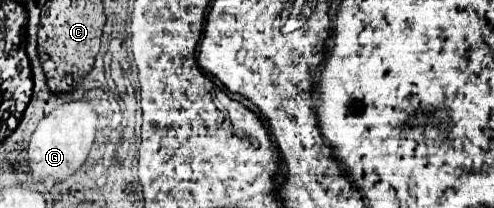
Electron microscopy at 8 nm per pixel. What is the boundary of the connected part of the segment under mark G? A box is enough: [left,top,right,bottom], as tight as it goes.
[27,97,99,183]

